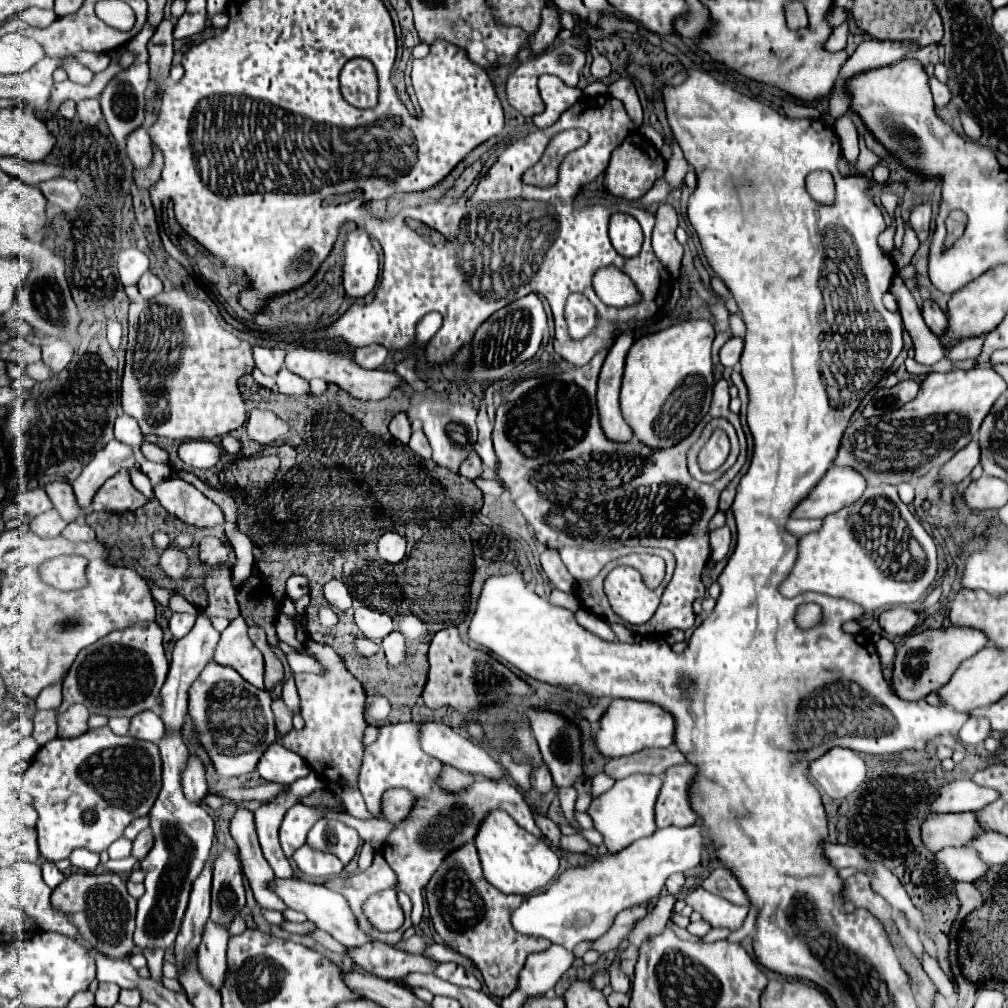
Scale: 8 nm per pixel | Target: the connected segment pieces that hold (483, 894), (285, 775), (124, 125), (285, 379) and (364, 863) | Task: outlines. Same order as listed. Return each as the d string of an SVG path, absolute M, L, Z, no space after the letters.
M473 843L453 851L453 855L443 861L427 885L427 901L431 907L431 921L435 931L445 941L445 945L469 957L477 965L489 991L497 997L507 997L513 993L513 989L517 989L519 971L531 953L539 953L551 947L547 939L517 935L511 929L509 915L517 905L521 905L523 899L525 897L521 895L505 895L487 883L481 873L481 861Z
M279 743L269 745L257 763L257 773L265 781L277 781L287 785L291 785L299 777L309 775L309 771L311 767L305 763L305 759Z
M145 25L143 33L135 35L129 43L127 43L127 49L135 51L137 53L137 59L135 63L129 67L129 69L123 69L119 75L115 75L111 79L111 83L105 87L105 91L101 93L101 111L103 111L103 117L115 137L115 141L125 149L125 141L129 137L129 133L133 133L137 127L143 125L143 119L145 119L145 91L147 91L147 85L149 85L149 65L147 65L147 41L153 37L153 31L155 27L151 25Z
M281 367L281 371L277 373L277 389L283 395L299 397L299 395L309 393L309 383L305 379L301 379L299 375L293 375L287 367Z
M365 843L361 847L361 851L359 851L359 873L365 871L365 869L369 869L371 861L373 861L373 849L371 849L371 845Z

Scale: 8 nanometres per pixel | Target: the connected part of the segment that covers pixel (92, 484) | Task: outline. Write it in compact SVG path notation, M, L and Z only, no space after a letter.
M113 439L109 441L83 469L83 473L73 481L73 491L77 495L77 503L83 509L89 509L91 499L95 491L105 483L105 479L113 477L121 469L133 469L135 467L135 455L133 447Z

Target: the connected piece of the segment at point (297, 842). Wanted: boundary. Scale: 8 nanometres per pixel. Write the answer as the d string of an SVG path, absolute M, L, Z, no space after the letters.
M303 803L293 805L281 823L279 829L279 841L283 847L283 853L287 859L293 857L293 853L305 843L307 831L321 819L321 813L315 807L307 807Z

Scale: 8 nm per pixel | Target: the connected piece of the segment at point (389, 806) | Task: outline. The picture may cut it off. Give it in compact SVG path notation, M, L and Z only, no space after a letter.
M391 789L383 795L383 817L387 821L401 821L405 815L409 815L409 809L413 805L413 795L405 789Z

